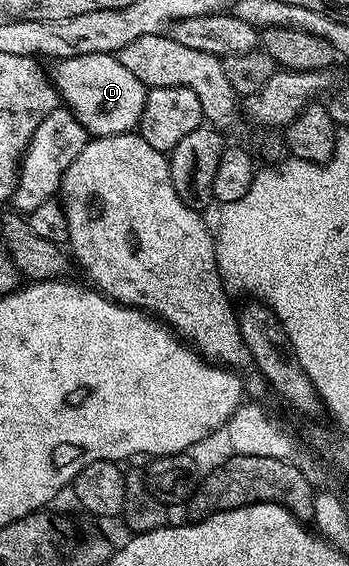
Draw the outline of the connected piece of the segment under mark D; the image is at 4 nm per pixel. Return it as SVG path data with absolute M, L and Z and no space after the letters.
M86 54L76 58L61 58L54 66L53 85L58 97L88 135L104 138L114 134L130 134L138 127L141 112L145 108L148 87L141 80L137 80L137 76L133 76L133 72L129 72L129 68L125 68L125 64L121 64L115 54Z

